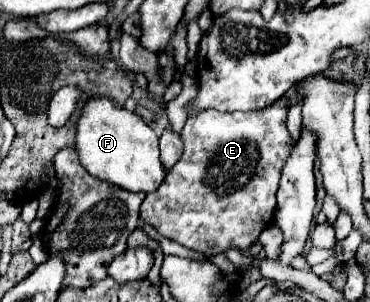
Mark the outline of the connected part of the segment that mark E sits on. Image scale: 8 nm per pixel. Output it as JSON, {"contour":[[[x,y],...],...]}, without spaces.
{"contour":[[[280,98],[266,110],[250,114],[202,110],[196,116],[190,116],[182,130],[182,158],[168,170],[162,186],[156,192],[146,194],[140,206],[140,216],[144,218],[144,222],[152,224],[162,236],[194,252],[200,252],[206,258],[216,256],[230,246],[240,248],[248,256],[248,250],[256,242],[258,234],[272,224],[280,172],[294,146],[286,130],[286,114],[288,106],[284,98]]]}

